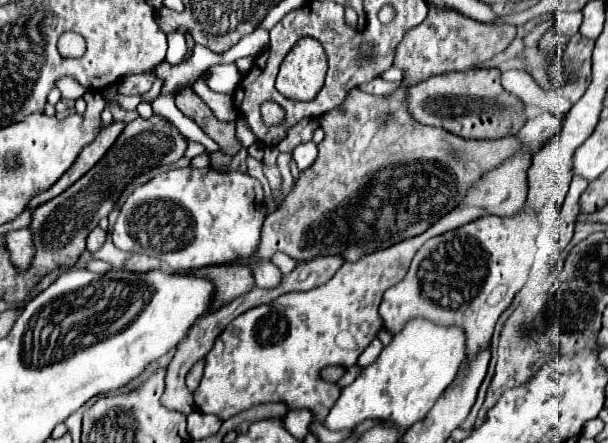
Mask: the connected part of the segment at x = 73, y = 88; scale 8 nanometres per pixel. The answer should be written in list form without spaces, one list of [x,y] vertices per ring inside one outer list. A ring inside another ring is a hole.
[[[68,76],[58,80],[58,90],[62,92],[62,100],[78,100],[86,92],[82,84],[78,84],[74,78],[68,78]]]

